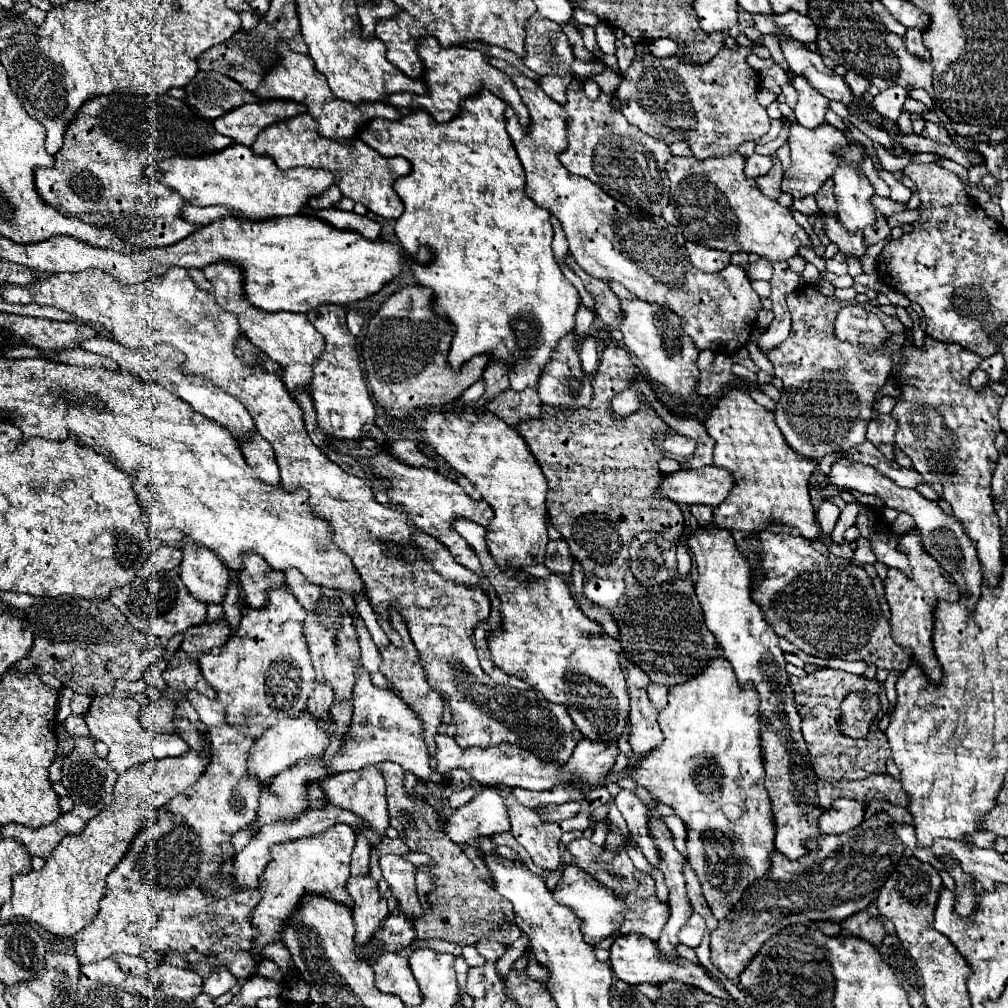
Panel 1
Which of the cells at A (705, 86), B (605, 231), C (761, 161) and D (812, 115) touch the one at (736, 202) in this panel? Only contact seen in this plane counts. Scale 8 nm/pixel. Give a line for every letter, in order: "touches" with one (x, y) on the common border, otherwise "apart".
A: touches (714, 156)
B: touches (675, 227)
C: touches (744, 172)
D: apart

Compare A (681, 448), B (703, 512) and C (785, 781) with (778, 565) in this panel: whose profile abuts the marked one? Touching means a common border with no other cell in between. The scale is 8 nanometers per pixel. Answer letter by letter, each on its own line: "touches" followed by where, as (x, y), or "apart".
A: apart
B: apart
C: touches (762, 611)

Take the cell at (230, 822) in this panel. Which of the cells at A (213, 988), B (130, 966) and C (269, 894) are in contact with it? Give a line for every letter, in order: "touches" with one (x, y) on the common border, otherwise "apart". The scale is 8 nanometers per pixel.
A: touches (219, 969)
B: touches (134, 956)
C: touches (254, 928)

